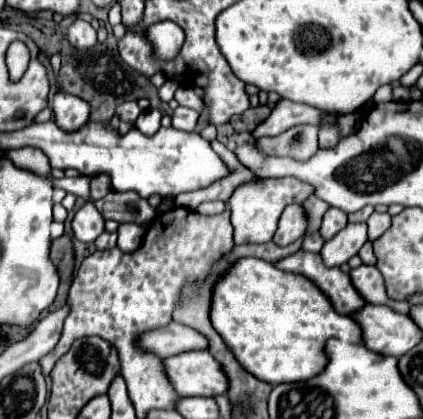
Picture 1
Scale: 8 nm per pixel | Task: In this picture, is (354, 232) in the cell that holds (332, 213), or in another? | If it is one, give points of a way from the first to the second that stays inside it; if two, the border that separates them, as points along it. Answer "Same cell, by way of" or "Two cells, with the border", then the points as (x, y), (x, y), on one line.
Two cells, with the border (326, 242), (331, 240), (331, 237), (334, 237), (341, 229), (344, 229), (348, 222)

